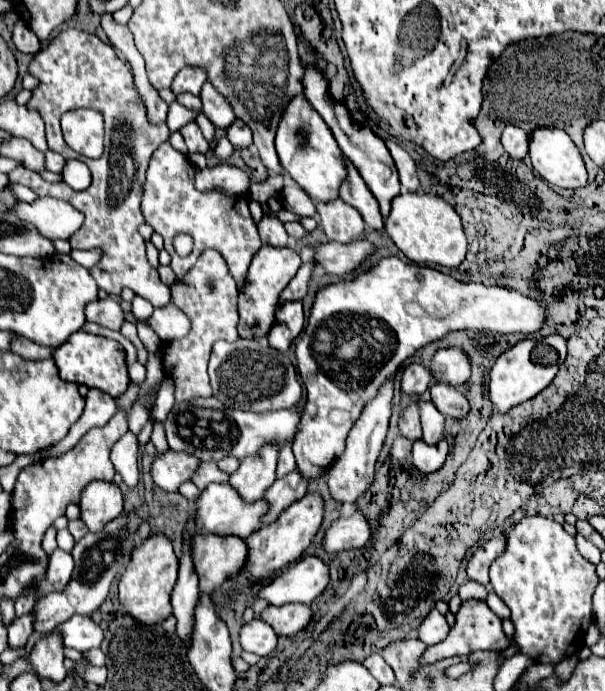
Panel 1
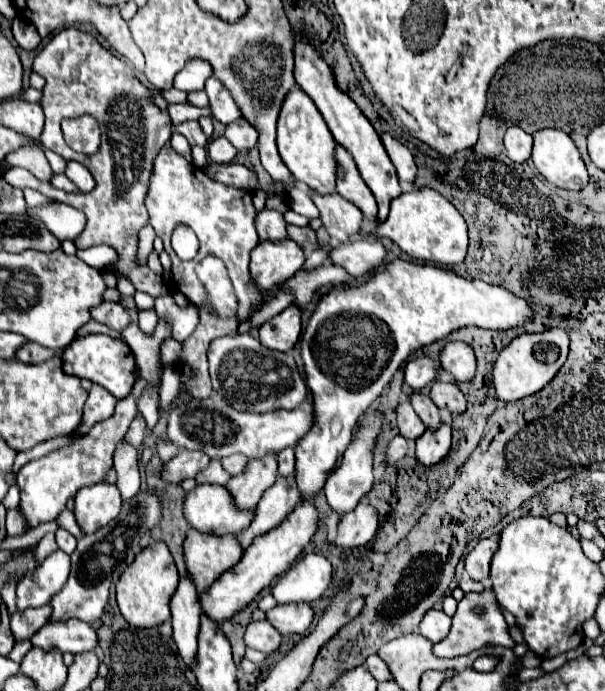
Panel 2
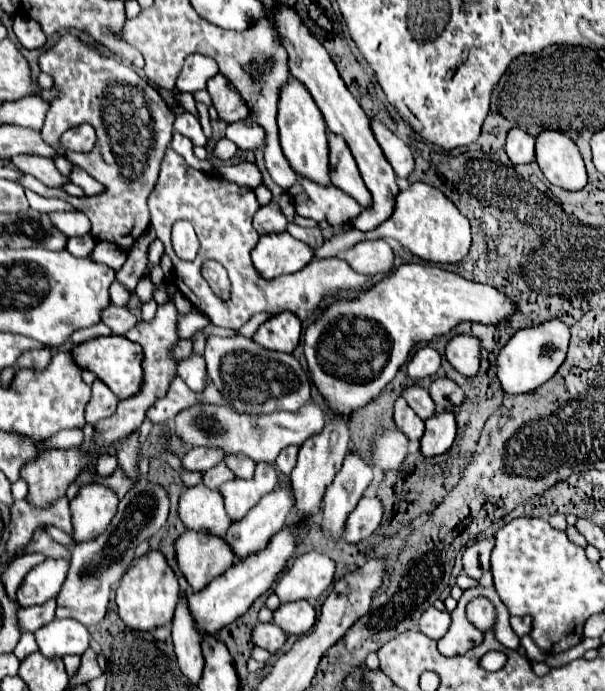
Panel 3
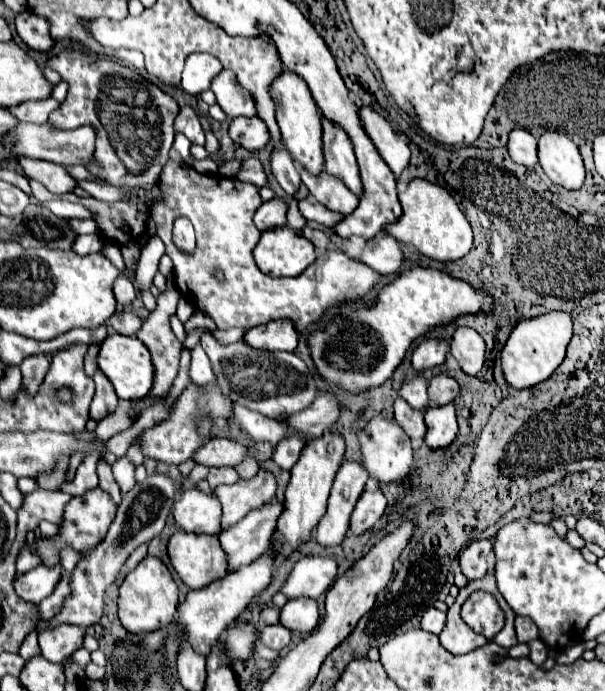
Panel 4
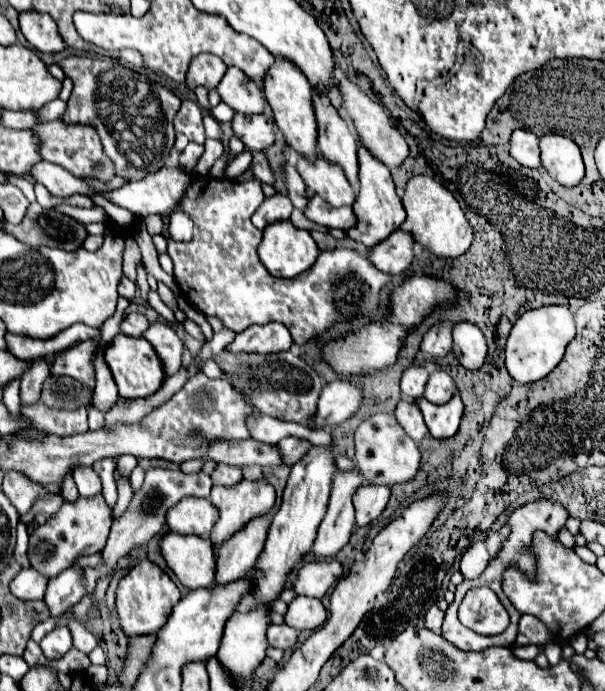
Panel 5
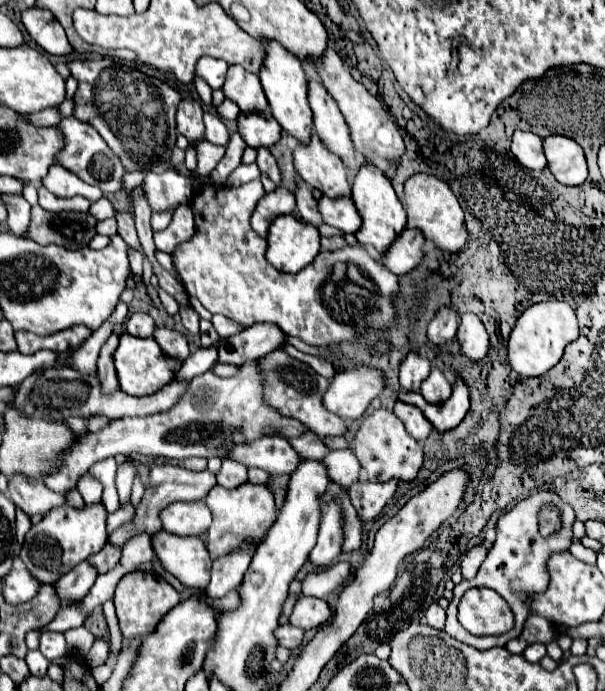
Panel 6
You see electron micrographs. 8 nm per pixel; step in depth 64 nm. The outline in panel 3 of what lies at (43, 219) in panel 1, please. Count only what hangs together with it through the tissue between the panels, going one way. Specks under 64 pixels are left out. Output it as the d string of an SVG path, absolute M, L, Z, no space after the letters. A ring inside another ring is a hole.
M54 212L52 222L66 236L84 236L90 232L90 220L84 212Z

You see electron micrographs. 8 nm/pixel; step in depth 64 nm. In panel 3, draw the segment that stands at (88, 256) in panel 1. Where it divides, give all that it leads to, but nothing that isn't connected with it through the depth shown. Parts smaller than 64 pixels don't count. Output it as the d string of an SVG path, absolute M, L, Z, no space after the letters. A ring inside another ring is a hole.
M98 242L90 258L96 260L96 262L106 264L106 266L110 266L110 268L114 268L118 272L124 266L124 262L126 262L126 252L122 248L118 248L116 244Z

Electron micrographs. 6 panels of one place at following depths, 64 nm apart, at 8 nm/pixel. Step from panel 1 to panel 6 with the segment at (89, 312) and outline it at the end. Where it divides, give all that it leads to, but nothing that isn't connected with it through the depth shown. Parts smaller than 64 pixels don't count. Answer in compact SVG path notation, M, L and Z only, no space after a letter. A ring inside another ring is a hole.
M144 312L132 314L126 320L126 332L136 336L136 338L150 338L154 334L154 330L156 330L156 322Z

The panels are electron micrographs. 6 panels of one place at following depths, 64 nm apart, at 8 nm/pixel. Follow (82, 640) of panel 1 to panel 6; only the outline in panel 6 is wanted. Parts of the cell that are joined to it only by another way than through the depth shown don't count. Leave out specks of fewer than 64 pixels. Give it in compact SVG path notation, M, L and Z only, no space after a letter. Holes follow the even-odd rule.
M46 632L40 636L40 646L38 650L48 658L48 660L58 660L60 656L64 656L68 652L64 634L58 632Z

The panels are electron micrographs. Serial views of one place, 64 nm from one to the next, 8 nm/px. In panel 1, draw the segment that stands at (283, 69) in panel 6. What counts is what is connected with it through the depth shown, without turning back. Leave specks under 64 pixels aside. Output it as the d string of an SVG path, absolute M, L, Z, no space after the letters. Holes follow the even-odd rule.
M296 94L278 124L276 132L276 152L280 156L280 164L284 170L318 202L328 202L338 198L338 188L342 180L346 178L346 166L344 156L330 132L330 128L324 124L322 116L308 104L304 94Z

